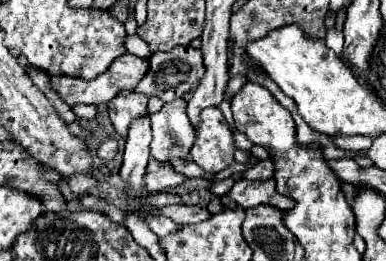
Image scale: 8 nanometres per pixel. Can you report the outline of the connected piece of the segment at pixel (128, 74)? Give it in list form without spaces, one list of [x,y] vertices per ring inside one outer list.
[[[124,53],[120,59],[114,59],[112,65],[108,67],[108,71],[104,71],[96,79],[86,81],[86,79],[68,77],[68,75],[48,75],[48,83],[50,83],[52,91],[56,91],[58,97],[64,103],[68,103],[70,107],[78,105],[78,103],[100,105],[100,103],[108,103],[108,99],[114,99],[122,91],[134,91],[136,83],[144,77],[144,71],[148,71],[148,61],[146,59],[140,59],[140,57],[132,55],[132,53]]]

